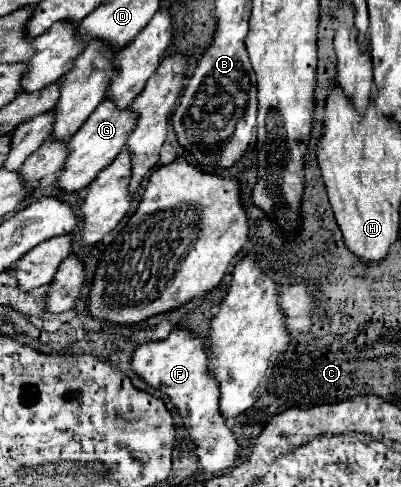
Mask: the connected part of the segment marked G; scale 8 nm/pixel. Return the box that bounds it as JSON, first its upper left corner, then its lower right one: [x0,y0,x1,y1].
[57,100,135,192]

